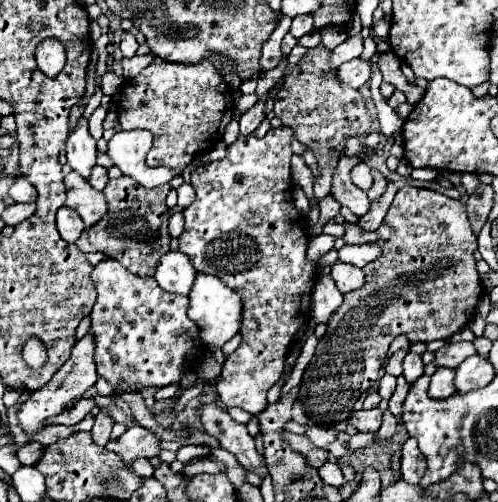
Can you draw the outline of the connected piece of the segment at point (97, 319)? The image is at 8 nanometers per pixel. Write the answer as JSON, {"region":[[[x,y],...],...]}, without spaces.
{"region":[[[106,258],[98,266],[94,266],[92,280],[96,284],[98,300],[92,308],[92,328],[90,332],[96,336],[96,368],[98,374],[108,380],[110,386],[168,386],[188,370],[186,360],[198,362],[200,352],[204,350],[200,336],[198,336],[198,326],[186,316],[188,310],[188,298],[186,296],[168,296],[154,278],[140,278],[132,272],[128,272],[118,260]]]}

